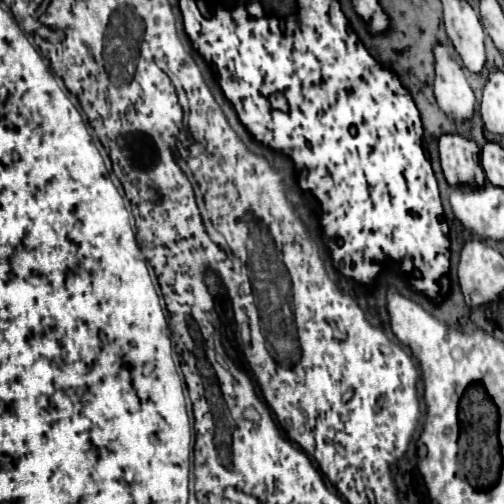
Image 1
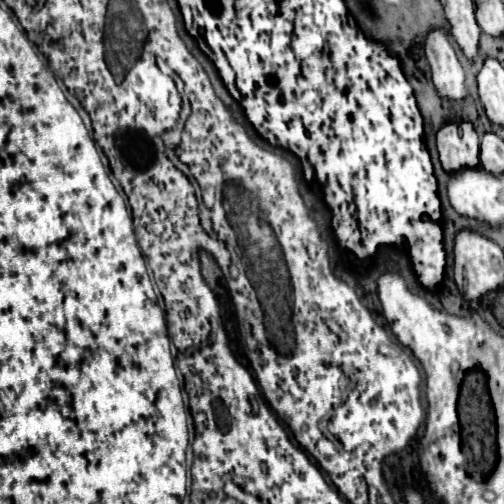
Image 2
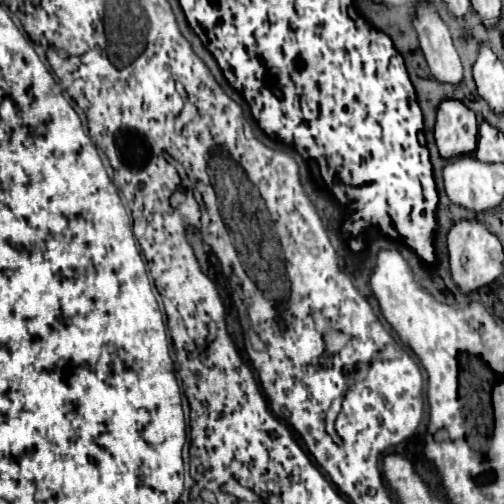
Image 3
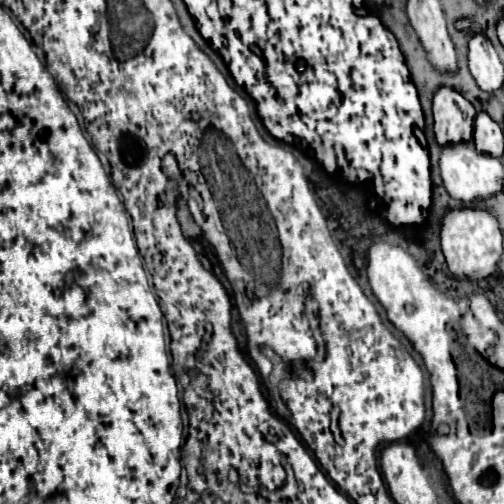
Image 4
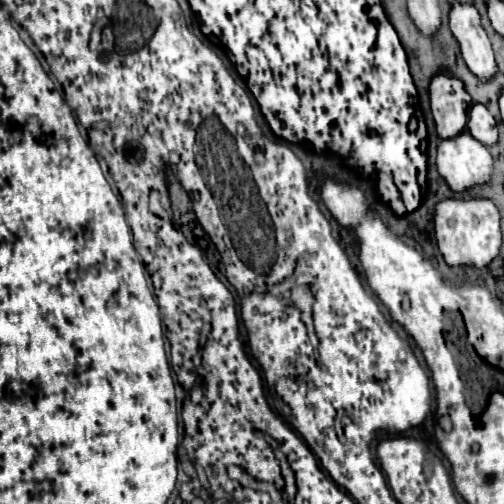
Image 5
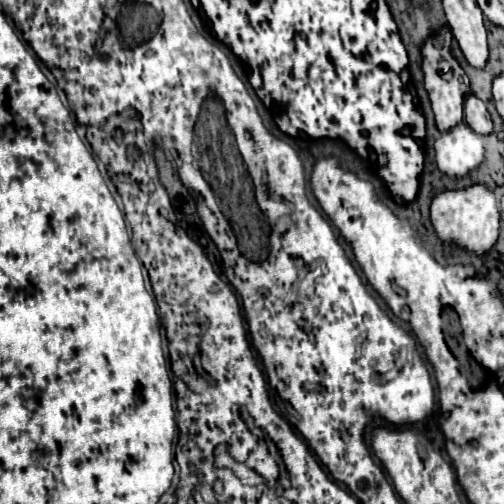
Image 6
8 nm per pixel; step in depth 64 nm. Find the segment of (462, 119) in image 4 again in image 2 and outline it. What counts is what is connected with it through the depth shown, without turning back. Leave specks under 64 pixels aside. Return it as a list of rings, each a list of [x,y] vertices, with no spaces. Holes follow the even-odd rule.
[[[470,122],[446,124],[438,130],[438,154],[444,172],[452,174],[462,168],[480,166],[480,140]]]

